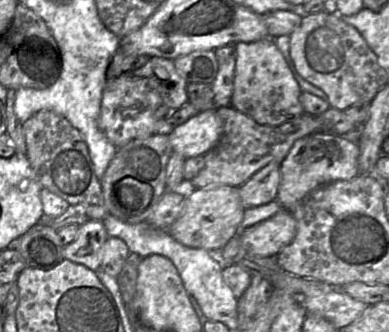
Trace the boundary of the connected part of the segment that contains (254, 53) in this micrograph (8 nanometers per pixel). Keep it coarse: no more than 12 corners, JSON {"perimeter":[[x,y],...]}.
{"perimeter":[[272,37],[235,44],[231,107],[279,126],[304,113]]}

